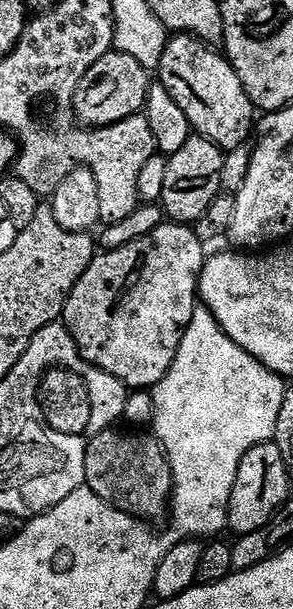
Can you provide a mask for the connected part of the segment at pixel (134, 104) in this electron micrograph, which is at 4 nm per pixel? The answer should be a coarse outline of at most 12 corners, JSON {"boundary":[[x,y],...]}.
{"boundary":[[128,53],[96,56],[73,90],[86,129],[145,110],[150,72]]}

